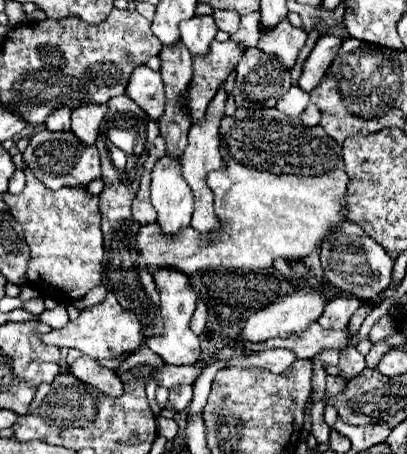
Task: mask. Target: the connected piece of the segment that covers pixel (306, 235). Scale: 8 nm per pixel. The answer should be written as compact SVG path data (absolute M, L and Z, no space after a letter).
M237 108L233 116L223 116L219 136L225 170L211 172L207 176L207 184L215 196L215 212L221 228L217 232L199 234L189 226L181 228L181 232L175 232L173 236L165 236L161 228L157 228L157 222L141 226L137 234L137 248L147 260L151 274L163 266L175 266L185 274L193 274L213 266L237 270L271 268L275 258L303 260L321 246L321 240L333 232L337 224L345 220L341 214L341 200L347 192L349 178L345 174L341 146L337 146L337 142L331 140L321 126L305 126L301 118L285 116L277 108Z

